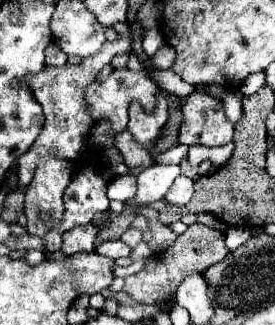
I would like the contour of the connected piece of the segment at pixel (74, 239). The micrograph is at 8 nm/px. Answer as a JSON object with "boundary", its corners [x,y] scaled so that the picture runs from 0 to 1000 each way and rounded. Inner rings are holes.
{"boundary":[[[327,686],[269,698],[262,711],[240,711],[233,742],[225,742],[225,778],[269,785],[284,772],[342,772],[349,723],[356,723],[356,705]]]}

